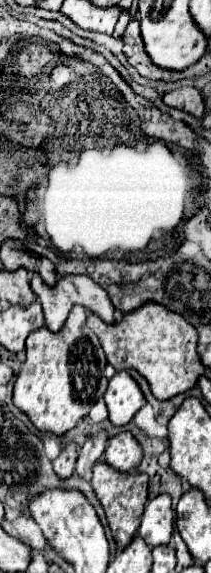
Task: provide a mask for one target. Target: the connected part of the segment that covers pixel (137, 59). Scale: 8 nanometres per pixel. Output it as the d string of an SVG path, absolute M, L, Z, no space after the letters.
M131 19L123 33L123 53L129 61L129 65L133 65L141 77L159 79L159 75L163 75L163 69L153 67L153 63L149 61L149 57L143 51L143 41L141 41L137 19Z

